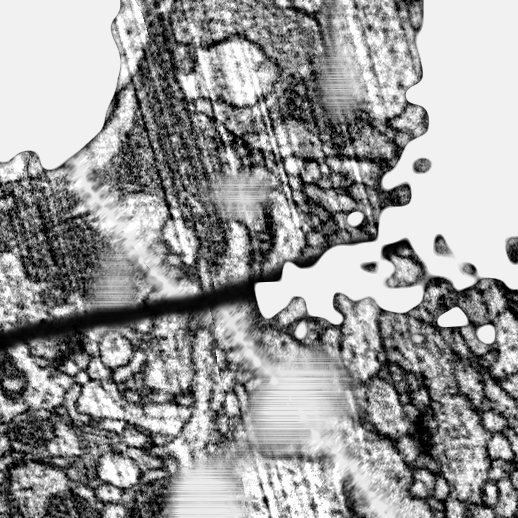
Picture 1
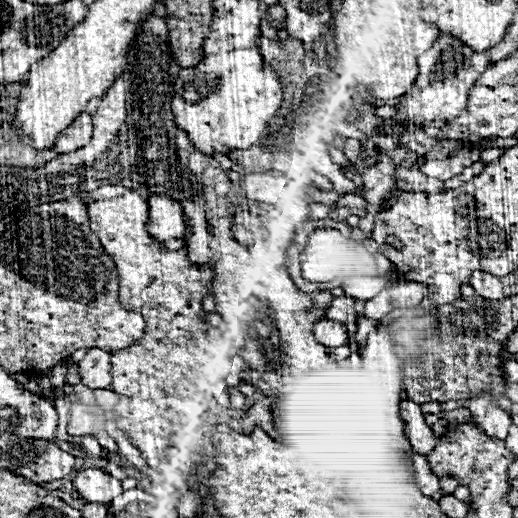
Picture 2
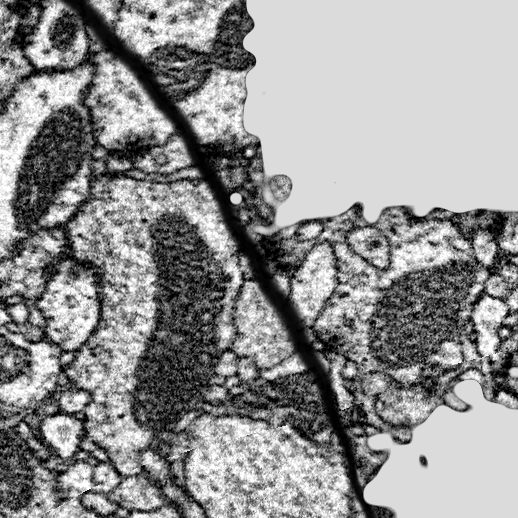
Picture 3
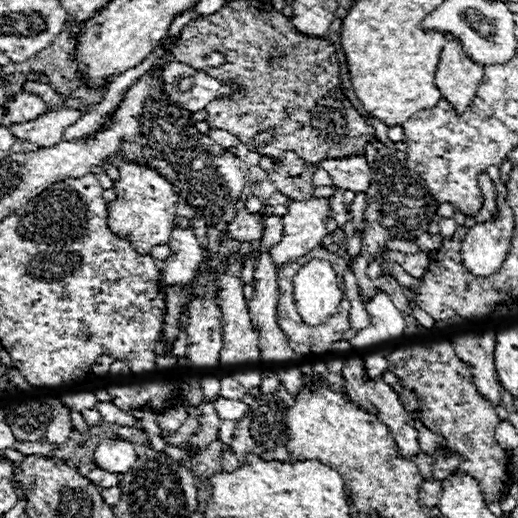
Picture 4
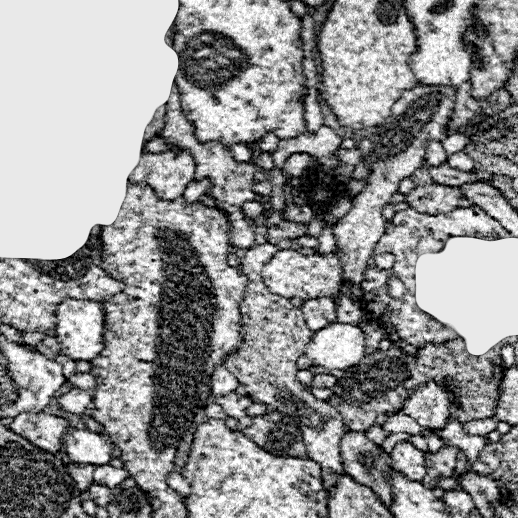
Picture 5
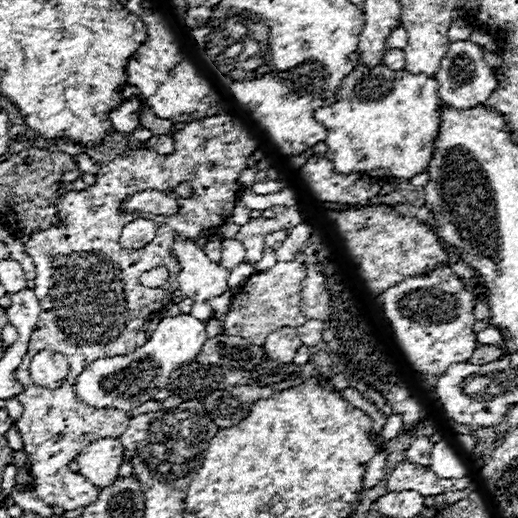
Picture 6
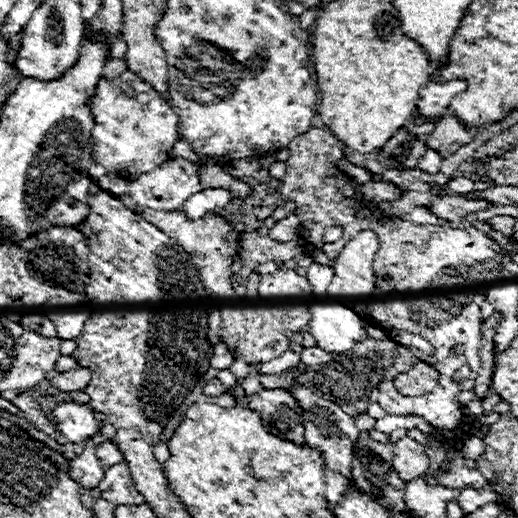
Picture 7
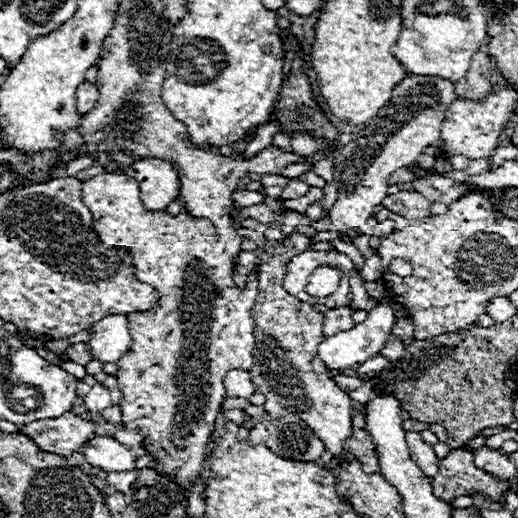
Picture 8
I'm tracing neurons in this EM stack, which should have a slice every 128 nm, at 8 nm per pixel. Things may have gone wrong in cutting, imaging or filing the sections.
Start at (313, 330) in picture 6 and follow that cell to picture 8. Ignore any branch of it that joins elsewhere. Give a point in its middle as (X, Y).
(237, 384)

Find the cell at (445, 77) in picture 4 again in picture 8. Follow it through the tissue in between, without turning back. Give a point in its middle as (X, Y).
(415, 118)

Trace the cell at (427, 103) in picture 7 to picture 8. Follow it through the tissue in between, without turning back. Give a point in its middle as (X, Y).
(438, 44)

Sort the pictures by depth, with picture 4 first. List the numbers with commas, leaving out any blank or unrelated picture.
4, 1, 2, 8, 5, 7, 3, 6

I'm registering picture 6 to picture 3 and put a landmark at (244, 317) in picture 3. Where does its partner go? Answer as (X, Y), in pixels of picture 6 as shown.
(297, 296)

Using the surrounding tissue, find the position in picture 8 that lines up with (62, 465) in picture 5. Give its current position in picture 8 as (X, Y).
(75, 465)

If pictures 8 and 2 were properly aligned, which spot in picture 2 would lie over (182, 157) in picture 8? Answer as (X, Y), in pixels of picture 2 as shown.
(186, 180)

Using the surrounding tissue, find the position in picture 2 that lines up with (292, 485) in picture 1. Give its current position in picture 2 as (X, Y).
(300, 477)

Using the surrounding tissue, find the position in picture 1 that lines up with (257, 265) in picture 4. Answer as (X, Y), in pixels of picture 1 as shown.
(254, 263)

